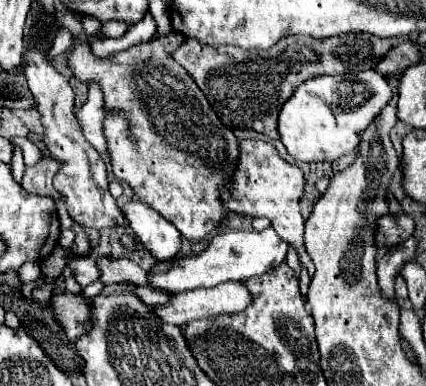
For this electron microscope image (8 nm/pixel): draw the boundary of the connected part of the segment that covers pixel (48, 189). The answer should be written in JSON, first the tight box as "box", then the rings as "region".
{"box":[21,158,61,204],"region":[[[43,158],[43,160],[37,162],[35,166],[25,168],[25,176],[23,176],[21,186],[30,194],[49,196],[49,198],[53,198],[56,204],[58,204],[61,194],[55,192],[53,184],[51,184],[51,178],[59,172],[59,168],[61,168],[59,160]]]}

